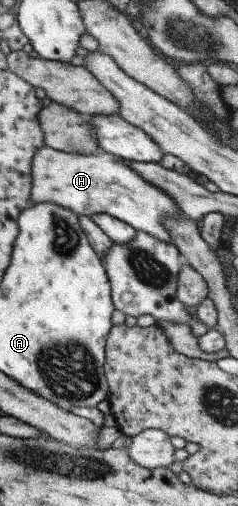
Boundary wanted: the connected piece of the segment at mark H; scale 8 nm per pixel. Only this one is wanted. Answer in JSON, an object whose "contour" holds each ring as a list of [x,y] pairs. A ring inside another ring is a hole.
{"contour":[[[47,145],[38,149],[32,163],[32,199],[39,203],[55,203],[80,216],[93,217],[97,213],[107,213],[129,223],[135,231],[143,231],[170,243],[169,234],[163,230],[163,219],[181,216],[173,198],[163,189],[151,185],[128,165],[128,160],[112,153],[99,151],[93,154],[69,153],[53,149]]]}

